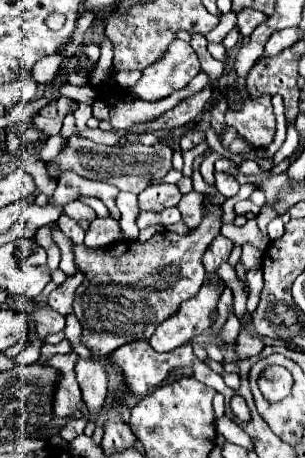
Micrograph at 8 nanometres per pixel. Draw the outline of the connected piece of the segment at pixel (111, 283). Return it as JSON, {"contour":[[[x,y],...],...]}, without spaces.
{"contour":[[[207,199],[207,213],[201,221],[201,225],[197,229],[191,229],[189,235],[181,237],[169,231],[157,233],[153,235],[149,241],[129,241],[129,239],[121,239],[113,245],[101,247],[101,249],[89,249],[85,245],[73,245],[73,255],[75,255],[75,265],[77,269],[85,275],[83,283],[77,287],[75,291],[75,301],[73,301],[73,313],[77,315],[79,323],[83,325],[83,343],[99,357],[105,357],[109,353],[113,353],[115,349],[119,349],[123,345],[123,341],[133,341],[137,335],[137,317],[149,317],[151,319],[151,327],[165,321],[167,317],[171,317],[173,313],[179,311],[179,305],[187,299],[191,299],[199,287],[203,285],[205,279],[205,271],[203,271],[203,263],[201,257],[205,253],[205,249],[209,247],[209,243],[213,241],[215,235],[219,235],[219,227],[221,227],[221,207],[215,207],[209,203]]]}

